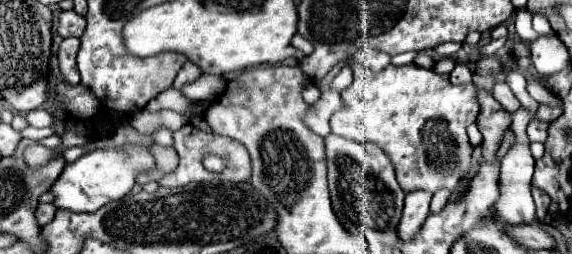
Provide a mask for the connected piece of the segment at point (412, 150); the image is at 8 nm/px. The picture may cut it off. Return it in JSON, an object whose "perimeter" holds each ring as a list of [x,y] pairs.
{"perimeter":[[[358,63],[350,67],[354,81],[340,93],[342,109],[330,119],[332,133],[360,143],[380,145],[390,157],[404,193],[436,193],[438,189],[456,193],[472,161],[472,145],[466,127],[474,123],[480,113],[476,87],[472,83],[452,85],[448,75],[418,67],[416,63],[388,65],[378,73]]]}

